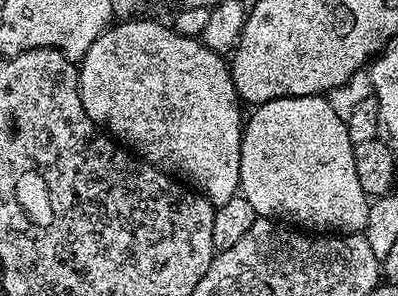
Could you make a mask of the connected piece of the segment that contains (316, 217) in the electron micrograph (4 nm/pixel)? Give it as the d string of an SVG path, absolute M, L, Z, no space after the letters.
M310 94L300 98L274 98L272 102L261 102L254 107L251 119L246 119L243 128L243 143L241 144L241 164L239 165L239 188L241 197L253 204L253 212L259 218L282 220L299 228L310 228L315 232L334 232L336 235L357 234L367 229L367 217L371 202L361 188L361 180L357 180L357 164L355 163L355 143L349 140L349 132L344 118L333 112L328 99L323 96Z

